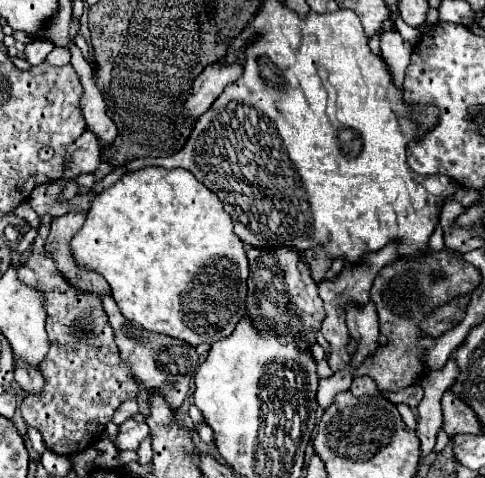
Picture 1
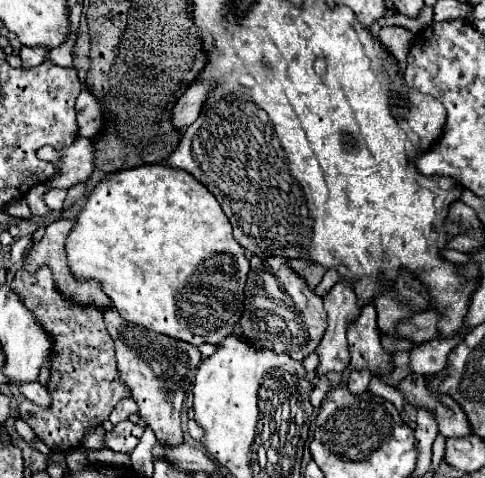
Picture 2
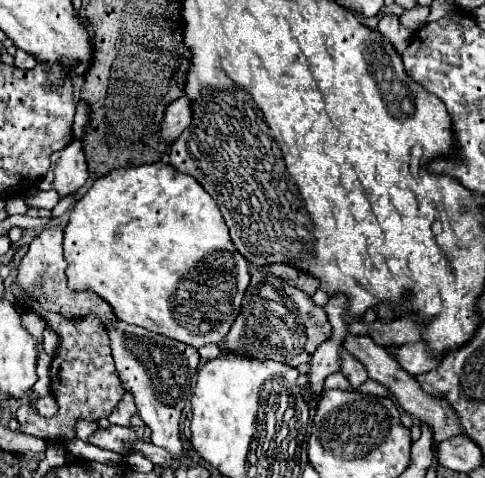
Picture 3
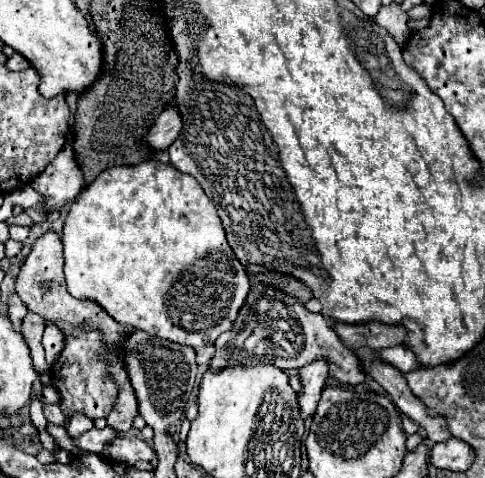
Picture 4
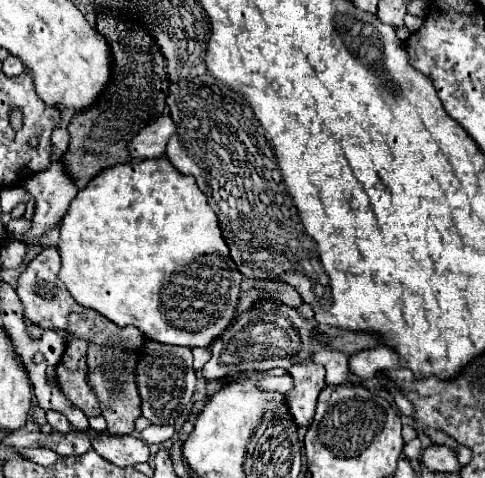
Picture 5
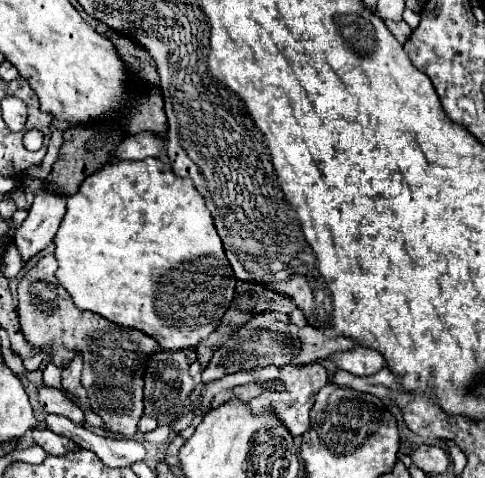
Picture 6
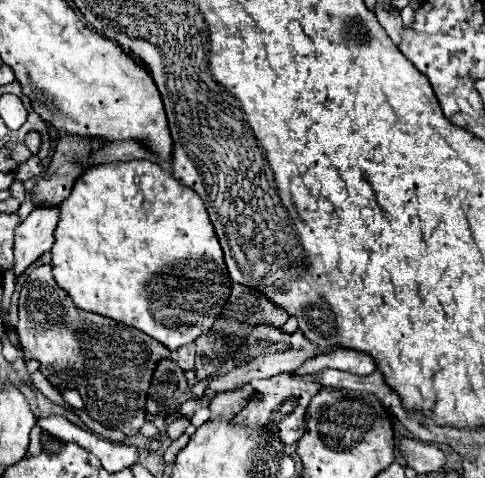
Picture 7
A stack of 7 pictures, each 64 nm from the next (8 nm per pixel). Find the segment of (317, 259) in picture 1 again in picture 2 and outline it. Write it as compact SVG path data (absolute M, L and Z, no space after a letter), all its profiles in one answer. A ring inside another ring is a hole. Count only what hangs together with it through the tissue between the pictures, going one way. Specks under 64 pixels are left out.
M289 260L288 265L300 278L304 278L304 280L308 282L308 286L310 286L312 290L320 284L320 280L322 280L322 276L324 276L324 272L326 272L322 266L316 266L316 264L304 262L304 260Z

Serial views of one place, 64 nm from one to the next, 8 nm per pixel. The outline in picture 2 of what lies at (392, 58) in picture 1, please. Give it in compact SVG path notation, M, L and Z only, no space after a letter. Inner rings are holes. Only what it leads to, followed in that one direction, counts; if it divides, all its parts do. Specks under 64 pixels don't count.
M400 26L380 28L378 38L396 56L396 60L400 62L400 70L404 70L406 54L408 54L408 48L412 44L412 32L406 32L406 28L400 28Z

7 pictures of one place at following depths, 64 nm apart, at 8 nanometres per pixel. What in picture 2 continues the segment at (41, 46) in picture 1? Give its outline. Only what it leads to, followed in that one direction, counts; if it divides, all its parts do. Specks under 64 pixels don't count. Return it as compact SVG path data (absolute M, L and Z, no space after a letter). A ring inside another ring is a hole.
M20 48L20 60L22 60L22 66L24 68L32 68L32 66L38 66L42 64L46 58L46 50L44 48Z

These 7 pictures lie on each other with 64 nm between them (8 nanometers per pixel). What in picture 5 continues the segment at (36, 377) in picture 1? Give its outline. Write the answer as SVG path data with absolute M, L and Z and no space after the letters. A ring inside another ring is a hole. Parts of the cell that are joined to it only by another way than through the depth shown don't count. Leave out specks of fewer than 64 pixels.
M54 410L46 412L46 420L48 420L48 424L50 424L56 432L62 432L62 434L72 432L72 426L70 426L68 418L66 418L64 414L60 414L60 412L54 412Z

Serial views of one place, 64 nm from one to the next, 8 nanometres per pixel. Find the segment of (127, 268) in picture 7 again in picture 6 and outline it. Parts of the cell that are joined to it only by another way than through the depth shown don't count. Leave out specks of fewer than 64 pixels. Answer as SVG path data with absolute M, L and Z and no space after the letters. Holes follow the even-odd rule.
M146 158L142 162L124 162L124 160L112 162L112 164L106 164L104 168L100 168L98 172L94 172L92 176L88 176L80 184L78 192L74 196L68 196L66 214L62 218L58 232L56 232L54 244L56 244L54 258L58 260L56 278L68 290L68 294L72 296L74 304L80 310L100 314L100 316L108 318L110 322L116 322L118 326L136 328L136 330L152 336L156 342L160 342L164 350L186 350L186 348L198 346L200 340L208 338L208 334L212 334L220 326L220 320L226 314L226 310L234 298L236 278L232 276L232 268L226 260L222 240L214 228L214 220L212 220L210 210L206 208L206 204L204 204L202 196L196 192L196 188L192 188L192 180L184 180L184 178L174 176L172 168L164 162L160 162L158 158Z

